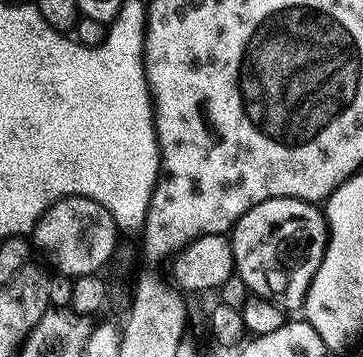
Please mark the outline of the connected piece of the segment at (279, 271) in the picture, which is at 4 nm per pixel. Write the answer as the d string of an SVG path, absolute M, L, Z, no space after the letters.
M271 198L262 200L239 218L230 231L234 270L245 282L247 289L255 297L266 298L277 304L283 303L284 294L288 298L299 299L308 289L308 283L324 259L324 248L328 245L326 218L315 205L301 198Z

